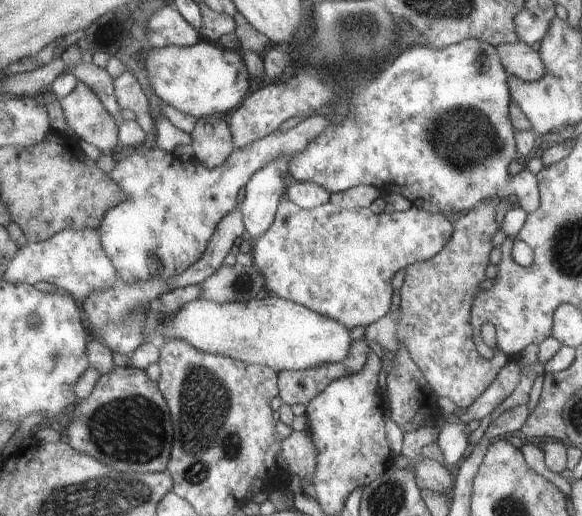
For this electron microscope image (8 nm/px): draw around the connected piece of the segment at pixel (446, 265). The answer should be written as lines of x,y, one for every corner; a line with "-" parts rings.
494,197
490,203
476,203
468,213
464,213
460,219
454,221
454,231
450,241
444,245
436,257
430,261
414,263
408,269
404,269
404,283
400,287
400,309
398,309
398,343
404,345
410,353
410,359
422,369
430,389
432,399
448,399
454,401
460,411
468,409
496,379
502,367
510,361
506,353
494,353
492,359
484,359
476,349
474,343
474,327
472,327
472,307
474,299
478,295
478,289
484,281
484,269
488,263
488,253
494,249
490,243
490,237
498,231
494,209
498,205
498,197

